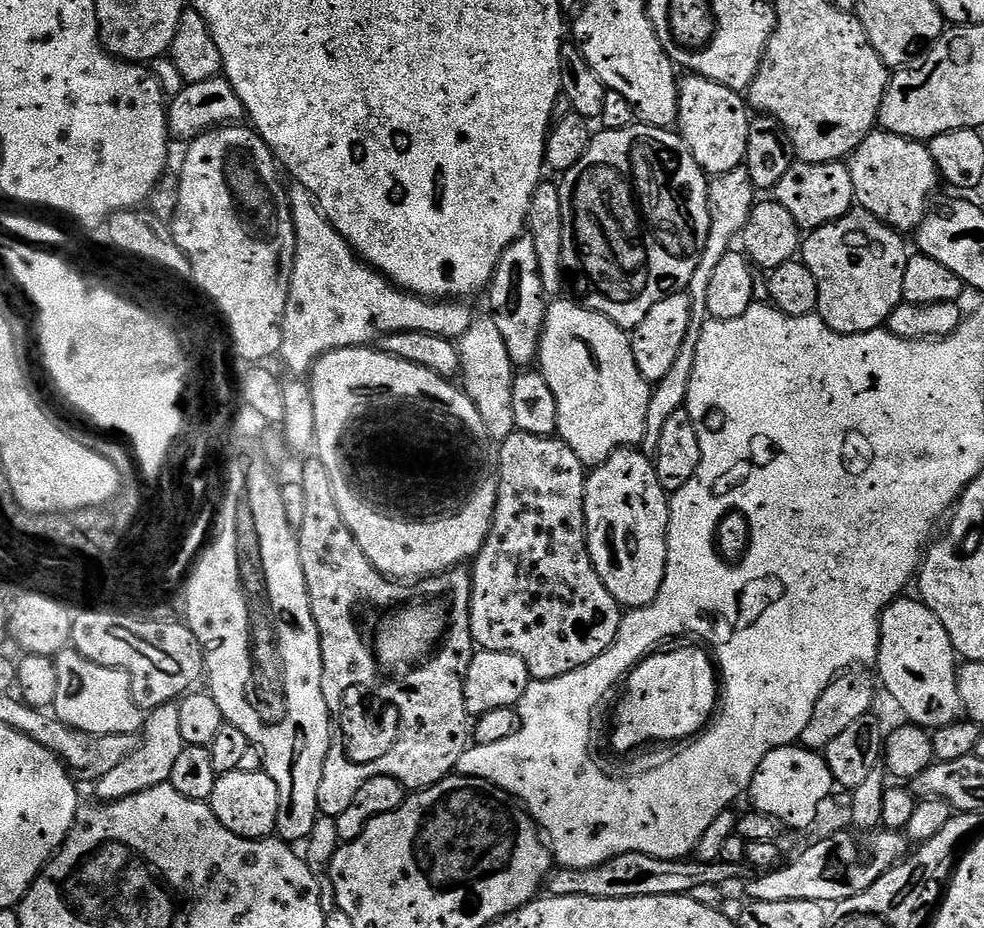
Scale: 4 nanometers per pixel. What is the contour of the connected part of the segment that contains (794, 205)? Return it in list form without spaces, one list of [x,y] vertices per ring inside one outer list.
[[[794,162],[790,170],[786,170],[782,182],[774,190],[774,199],[793,216],[794,222],[805,233],[813,232],[815,228],[826,226],[847,212],[852,211],[856,204],[854,182],[850,182],[850,170],[847,163],[835,164],[805,164]]]

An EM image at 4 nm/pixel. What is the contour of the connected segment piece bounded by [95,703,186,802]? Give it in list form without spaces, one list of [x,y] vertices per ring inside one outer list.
[[[163,704],[151,709],[143,717],[134,752],[126,758],[126,762],[114,766],[114,770],[110,770],[110,774],[97,779],[95,799],[100,802],[121,800],[128,798],[130,794],[169,783],[170,774],[174,771],[174,762],[177,760],[178,754],[182,754],[185,746],[182,738],[182,726],[178,723],[176,704]]]

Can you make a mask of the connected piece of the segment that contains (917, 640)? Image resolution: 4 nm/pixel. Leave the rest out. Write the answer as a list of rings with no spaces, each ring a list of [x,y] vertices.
[[[897,598],[893,600],[892,603],[888,605],[888,609],[884,613],[882,613],[882,615],[880,615],[880,649],[878,650],[878,654],[876,655],[875,667],[877,669],[880,668],[881,681],[879,680],[879,683],[882,685],[882,688],[883,688],[882,683],[884,683],[884,688],[886,691],[889,692],[890,695],[892,695],[893,702],[896,703],[897,706],[900,707],[901,710],[904,711],[906,715],[908,715],[905,717],[907,717],[907,719],[911,721],[911,723],[915,724],[917,728],[922,728],[925,730],[935,730],[941,728],[942,726],[946,726],[947,724],[953,724],[953,722],[958,719],[958,717],[961,715],[962,712],[960,706],[960,699],[958,698],[958,682],[956,681],[956,673],[958,671],[958,657],[956,655],[956,648],[950,642],[950,634],[946,634],[946,626],[942,626],[942,622],[938,622],[938,618],[936,617],[936,615],[933,612],[931,612],[930,609],[928,609],[928,607],[925,606],[923,600],[919,598],[913,598],[913,600],[904,600],[904,599],[905,598]]]

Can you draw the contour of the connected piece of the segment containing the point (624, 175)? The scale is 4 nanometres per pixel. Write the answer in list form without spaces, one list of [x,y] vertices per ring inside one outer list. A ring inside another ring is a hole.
[[[639,122],[630,125],[626,130],[600,130],[588,141],[586,154],[578,158],[578,162],[569,171],[563,173],[559,181],[562,194],[562,262],[566,273],[567,283],[572,284],[575,299],[586,308],[593,308],[606,318],[610,318],[619,328],[631,330],[637,328],[646,318],[646,314],[662,298],[672,296],[675,292],[687,289],[690,278],[702,258],[702,250],[706,246],[706,238],[710,234],[710,210],[708,209],[708,186],[710,180],[694,162],[694,154],[686,146],[679,131],[666,128],[652,128],[649,124]]]

